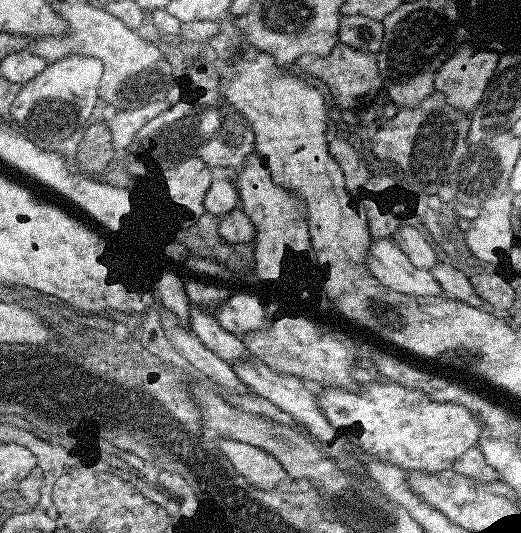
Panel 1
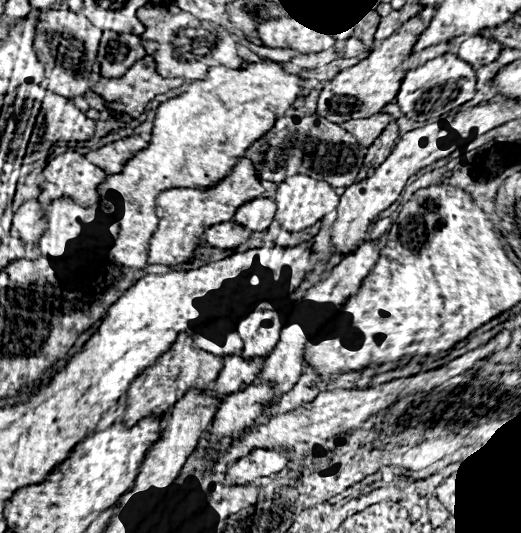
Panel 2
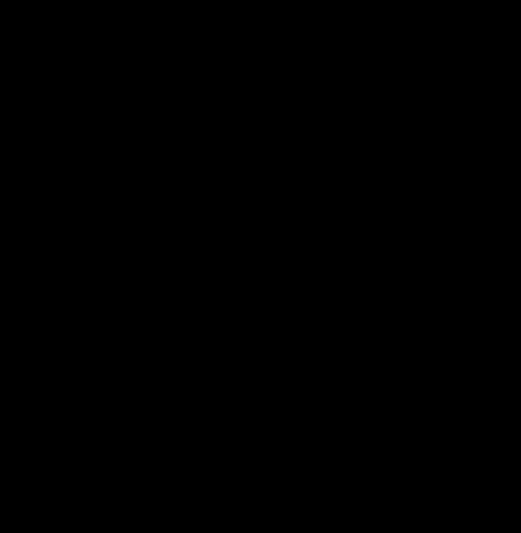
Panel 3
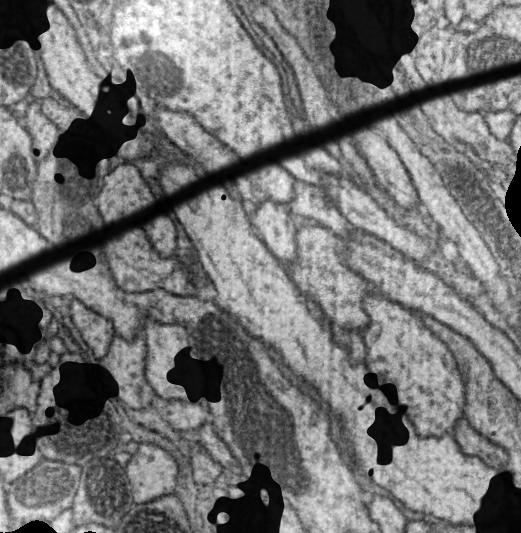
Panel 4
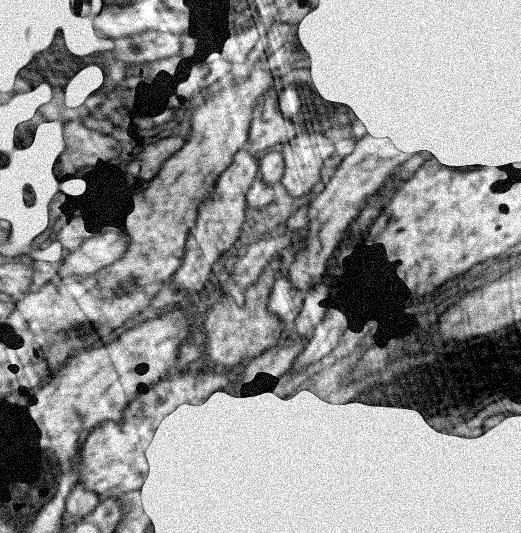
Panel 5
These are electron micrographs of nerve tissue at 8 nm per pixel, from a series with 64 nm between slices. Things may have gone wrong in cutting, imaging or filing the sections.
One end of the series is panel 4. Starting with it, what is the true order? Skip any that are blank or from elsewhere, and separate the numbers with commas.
4, 2, 1, 5

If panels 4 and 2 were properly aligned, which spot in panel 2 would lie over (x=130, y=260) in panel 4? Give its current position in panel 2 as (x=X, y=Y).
(x=190, y=205)

